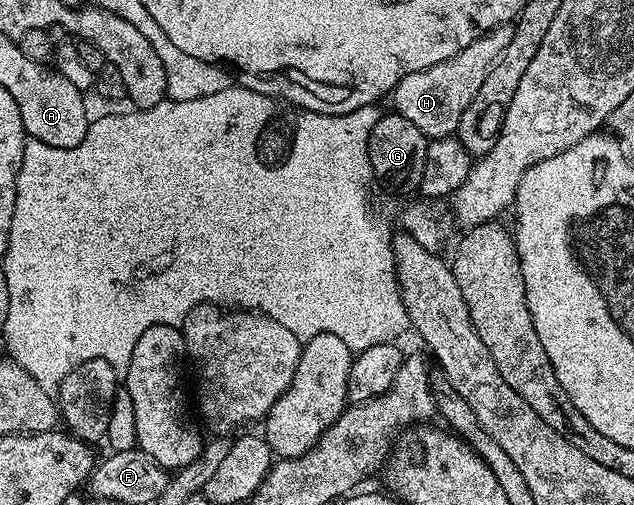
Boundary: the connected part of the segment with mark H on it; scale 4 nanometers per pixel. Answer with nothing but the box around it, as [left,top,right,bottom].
[391,24,513,138]

